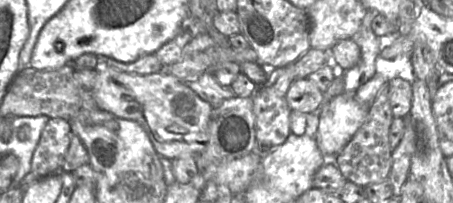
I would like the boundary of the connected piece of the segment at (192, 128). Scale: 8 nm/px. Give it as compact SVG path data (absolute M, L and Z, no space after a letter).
M102 60L97 71L97 80L91 91L99 109L140 124L160 156L172 161L179 157L198 155L205 149L209 140L209 120L213 106L197 95L185 82L164 71L147 75L120 71L102 64Z

